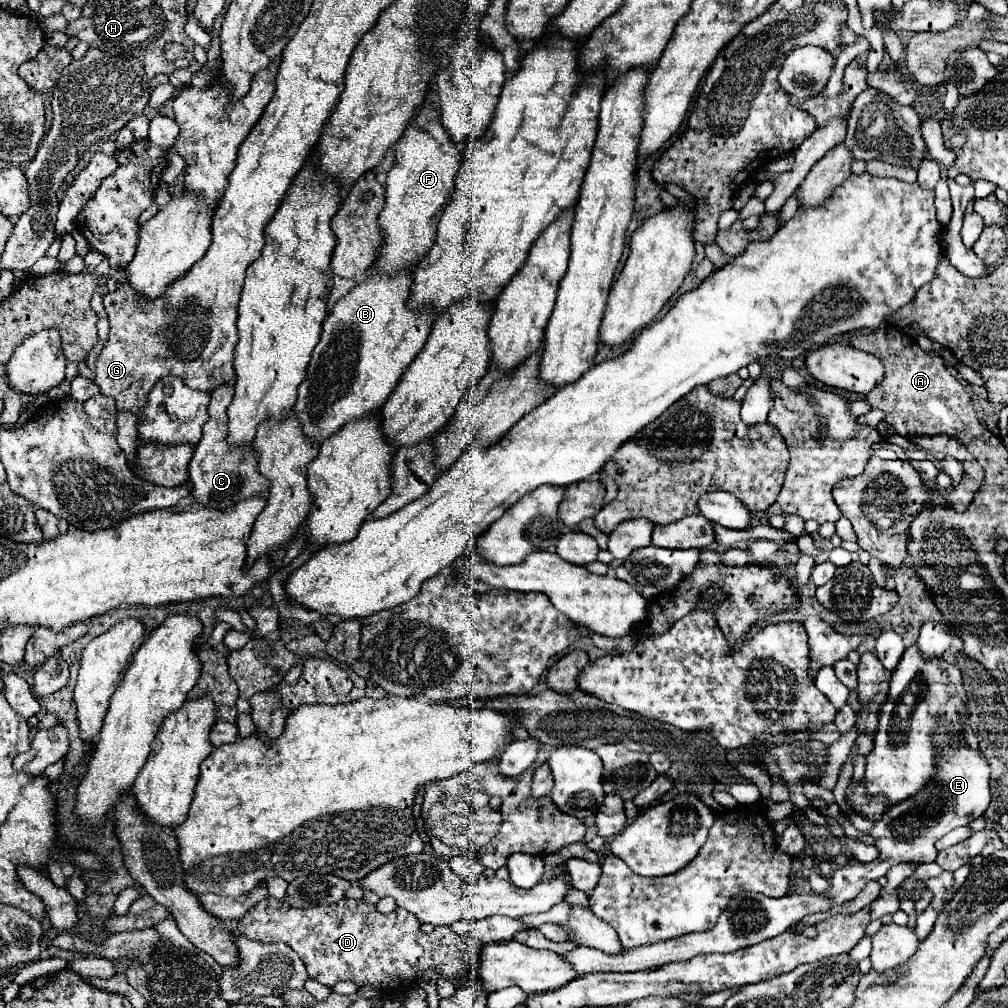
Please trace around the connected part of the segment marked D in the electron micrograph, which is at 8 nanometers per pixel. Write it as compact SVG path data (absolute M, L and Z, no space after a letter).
M269 896L239 920L239 930L261 944L289 944L303 960L309 976L329 988L337 982L351 980L359 988L369 986L383 996L399 996L429 968L437 970L441 978L451 980L455 988L481 986L481 982L473 978L473 964L483 946L475 944L471 934L459 936L449 926L439 926L435 932L423 934L415 914L405 908L381 914L375 904L363 898L343 898L331 906L299 910Z

